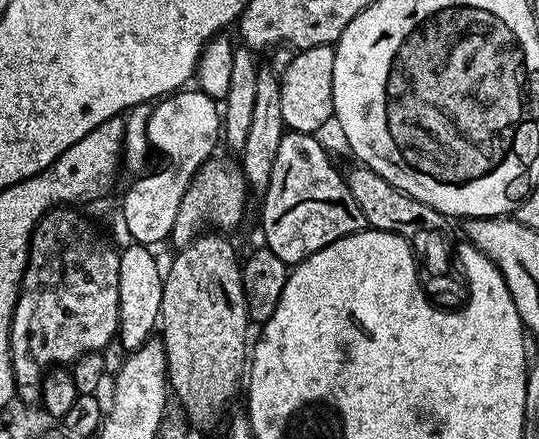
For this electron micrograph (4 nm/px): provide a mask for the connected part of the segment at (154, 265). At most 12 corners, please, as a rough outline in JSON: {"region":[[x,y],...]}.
{"region":[[148,246],[120,250],[117,340],[152,338],[164,274]]}

